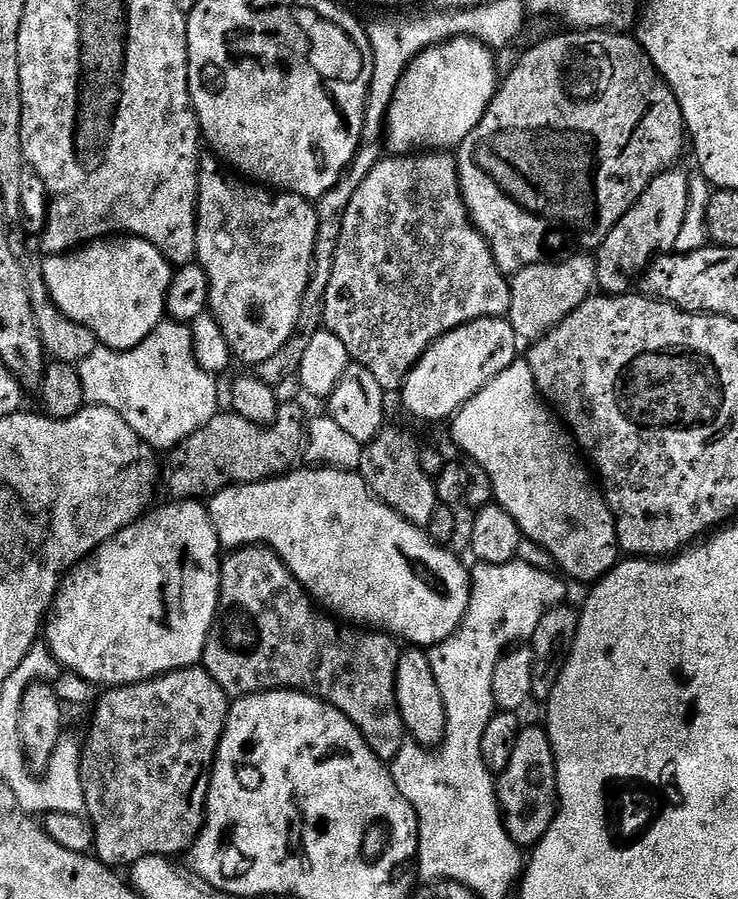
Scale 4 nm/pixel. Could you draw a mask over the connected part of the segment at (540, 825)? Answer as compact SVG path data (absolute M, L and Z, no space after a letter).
M521 727L518 743L514 746L514 755L510 766L499 773L496 780L496 797L500 803L500 814L504 825L515 844L521 849L531 849L550 830L556 817L558 797L556 795L556 759L552 753L552 743L547 727Z

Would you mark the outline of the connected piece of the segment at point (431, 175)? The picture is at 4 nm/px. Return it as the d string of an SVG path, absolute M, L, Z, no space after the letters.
M413 154L411 156L394 156L389 155L388 160L380 160L368 173L364 176L364 181L357 186L352 192L352 197L348 200L348 205L344 208L344 217L340 220L340 237L336 240L336 253L332 256L332 273L328 276L328 285L324 288L324 324L323 327L327 331L332 332L338 338L338 342L342 342L342 346L346 346L349 357L355 363L361 364L366 370L370 370L370 374L374 374L374 378L378 378L378 386L382 386L385 393L392 394L392 392L399 393L404 386L404 379L410 374L410 370L413 366L420 361L422 354L426 354L428 347L434 343L438 338L442 338L450 330L454 330L458 326L463 324L469 324L475 320L481 320L482 318L490 318L491 316L498 316L501 318L507 317L510 310L510 294L512 293L512 285L509 277L505 276L501 272L498 265L496 265L496 259L494 254L490 250L488 245L488 239L482 235L482 233L476 229L476 225L472 223L472 216L468 212L468 207L464 201L464 195L460 189L460 171L456 169L456 158L452 154Z

